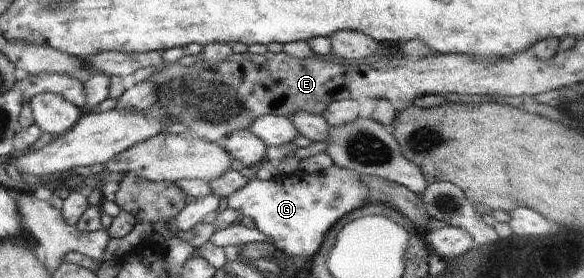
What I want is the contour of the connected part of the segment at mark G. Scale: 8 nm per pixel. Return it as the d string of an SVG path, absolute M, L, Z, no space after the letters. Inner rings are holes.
M335 166L319 174L297 170L293 174L279 174L276 180L253 179L229 197L222 200L225 207L251 219L255 227L271 237L277 250L291 257L311 257L321 246L327 229L343 215L367 203L368 188L359 173Z

